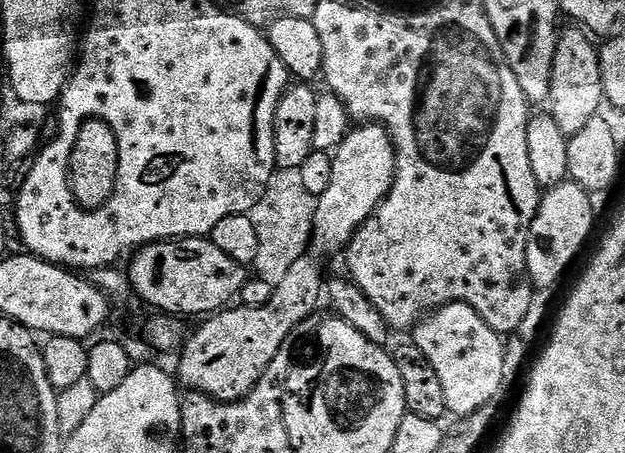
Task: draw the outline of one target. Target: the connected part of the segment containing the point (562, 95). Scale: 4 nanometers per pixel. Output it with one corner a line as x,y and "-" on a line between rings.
564,28
559,35
553,59
553,83
549,102
549,116
557,119
557,127
561,127
567,138
577,135
577,131
584,130
589,119
600,116
602,109
599,108
604,108
605,105
601,87
599,49
582,28
570,28
567,30

